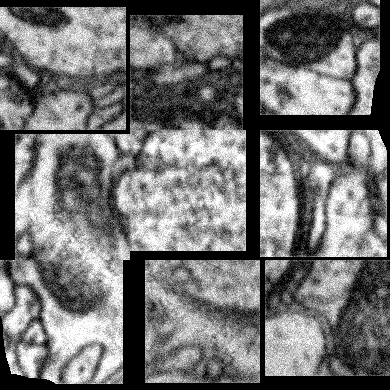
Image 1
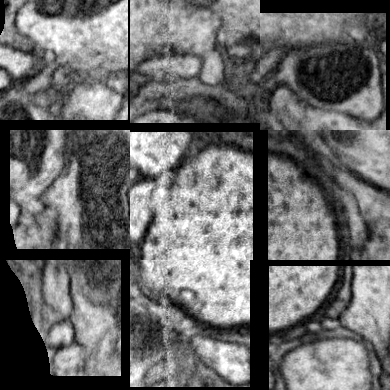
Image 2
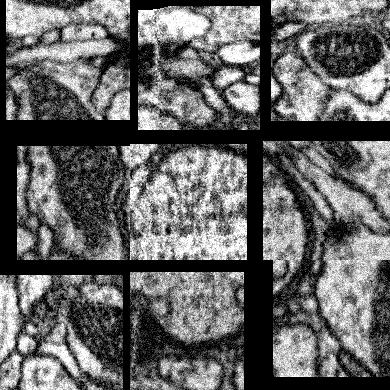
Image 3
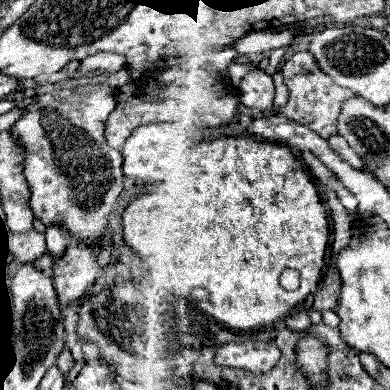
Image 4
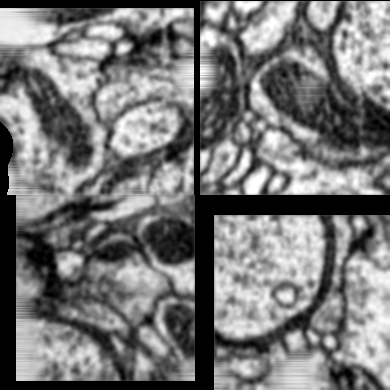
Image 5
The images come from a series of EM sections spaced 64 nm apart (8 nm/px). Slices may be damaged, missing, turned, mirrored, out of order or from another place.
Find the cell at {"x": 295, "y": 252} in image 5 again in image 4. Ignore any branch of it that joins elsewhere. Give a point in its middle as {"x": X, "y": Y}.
{"x": 240, "y": 211}

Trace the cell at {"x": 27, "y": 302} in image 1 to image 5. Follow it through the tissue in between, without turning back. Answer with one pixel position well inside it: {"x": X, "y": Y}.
{"x": 267, "y": 30}

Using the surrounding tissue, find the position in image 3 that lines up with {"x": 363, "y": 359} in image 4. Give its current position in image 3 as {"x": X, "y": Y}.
{"x": 341, "y": 356}

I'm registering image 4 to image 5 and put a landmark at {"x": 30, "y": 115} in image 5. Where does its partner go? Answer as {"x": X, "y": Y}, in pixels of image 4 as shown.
{"x": 40, "y": 144}

